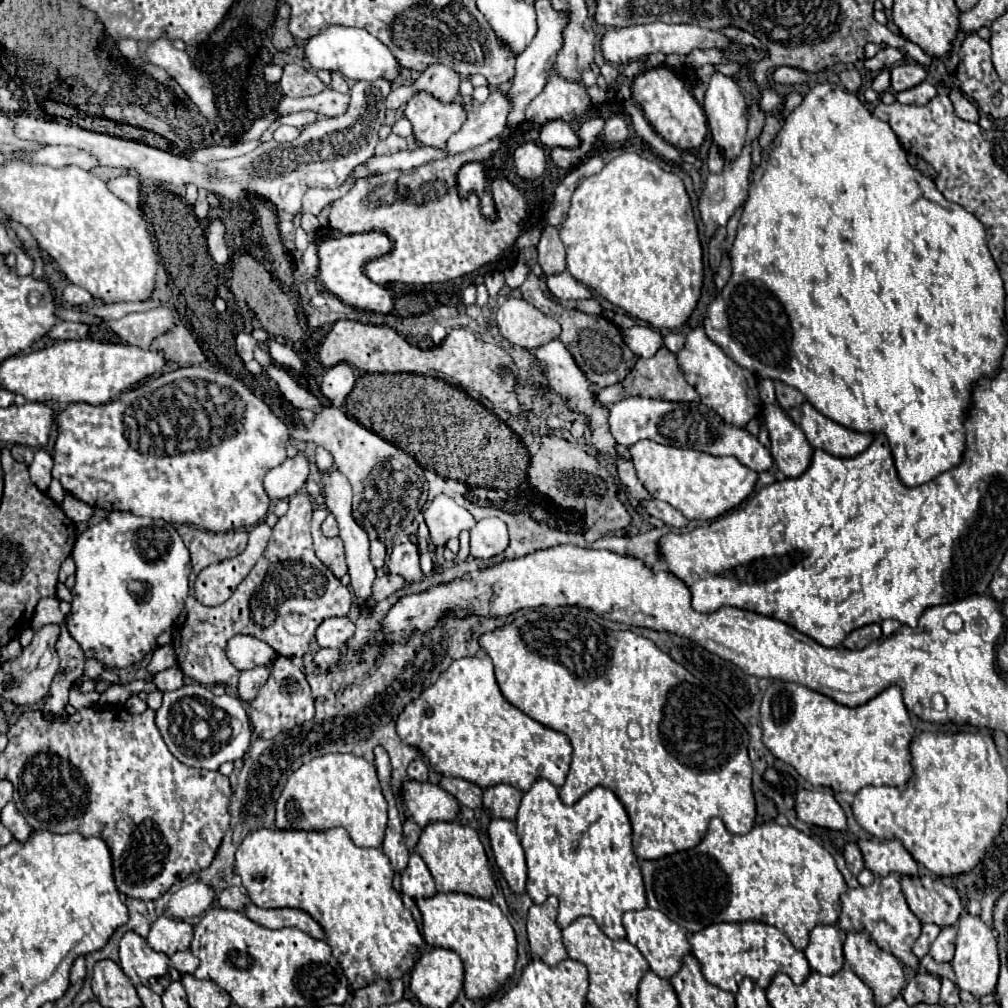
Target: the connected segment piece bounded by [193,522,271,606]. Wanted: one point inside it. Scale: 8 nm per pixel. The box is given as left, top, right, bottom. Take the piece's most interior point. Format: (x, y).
(214, 584)

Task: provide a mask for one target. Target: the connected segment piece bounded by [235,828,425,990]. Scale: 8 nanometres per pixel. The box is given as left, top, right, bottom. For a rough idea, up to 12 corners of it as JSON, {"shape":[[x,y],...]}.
{"shape":[[343,828],[255,830],[251,902],[325,932],[353,990],[425,944],[379,848]]}

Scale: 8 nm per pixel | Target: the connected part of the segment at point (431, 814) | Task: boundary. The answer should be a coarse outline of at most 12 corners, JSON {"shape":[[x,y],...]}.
{"shape":[[431,782],[403,784],[405,816],[453,822],[459,802]]}

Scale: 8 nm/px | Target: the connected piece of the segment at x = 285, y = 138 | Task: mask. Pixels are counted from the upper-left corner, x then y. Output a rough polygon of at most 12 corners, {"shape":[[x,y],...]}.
{"shape":[[279,126],[273,132],[277,142],[291,142],[301,134],[301,128]]}

